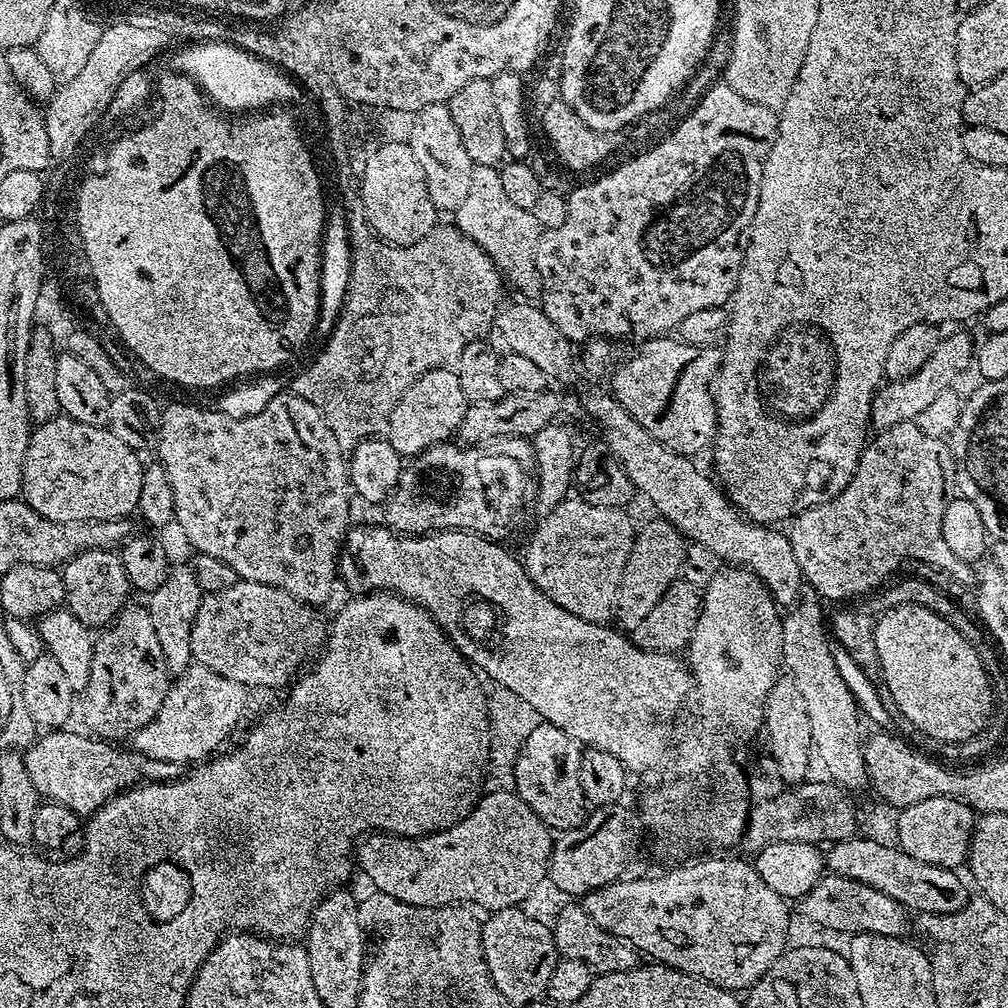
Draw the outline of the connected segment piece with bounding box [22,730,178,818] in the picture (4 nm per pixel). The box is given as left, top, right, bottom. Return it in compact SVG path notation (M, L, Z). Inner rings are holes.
M48 730L40 736L28 749L23 749L24 765L28 771L30 782L36 788L37 797L45 801L62 804L81 818L91 816L115 795L145 783L167 783L177 777L177 765L171 760L150 758L143 752L130 748L129 751L118 750L116 746L99 740L85 733L64 732L68 730Z

